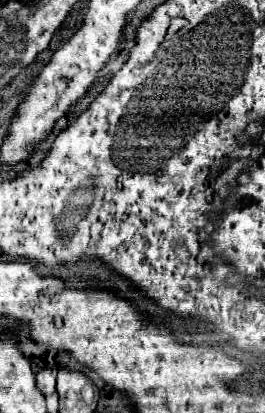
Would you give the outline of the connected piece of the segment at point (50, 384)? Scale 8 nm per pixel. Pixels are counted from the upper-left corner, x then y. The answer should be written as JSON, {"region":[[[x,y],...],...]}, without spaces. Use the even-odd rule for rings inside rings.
{"region":[[[50,366],[40,368],[36,374],[36,384],[44,396],[52,394],[56,390],[56,372]]]}

